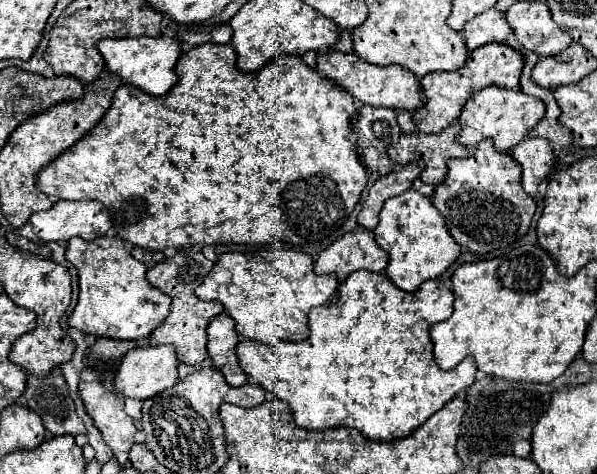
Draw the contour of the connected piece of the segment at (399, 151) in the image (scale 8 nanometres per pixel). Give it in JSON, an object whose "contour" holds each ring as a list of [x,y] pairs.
{"contour":[[[452,123],[442,133],[408,133],[400,135],[396,145],[388,147],[388,155],[398,165],[408,165],[412,161],[422,161],[424,169],[420,173],[422,183],[440,185],[446,177],[446,161],[450,157],[468,157],[470,151],[456,143],[460,125]]]}

